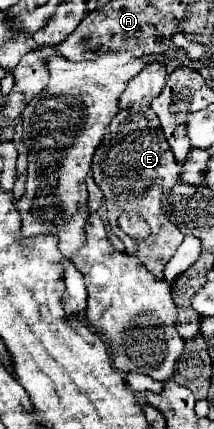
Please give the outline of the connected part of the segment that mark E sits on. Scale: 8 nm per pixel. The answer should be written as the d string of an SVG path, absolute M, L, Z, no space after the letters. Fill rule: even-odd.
M158 63L146 65L128 83L126 91L122 93L120 111L112 119L108 133L104 135L92 161L94 181L98 183L98 187L102 189L106 197L108 221L110 221L112 233L124 241L126 253L138 257L142 265L156 279L164 279L164 267L184 239L180 229L174 223L170 223L170 219L162 211L162 195L170 191L178 181L178 165L174 161L174 155L170 153L168 141L164 139L158 117L150 107L150 101L164 89L164 83L166 83L166 67ZM124 211L134 211L140 217L144 217L152 233L142 241L122 233L122 229L118 227L118 217Z

